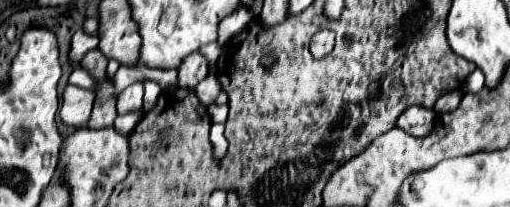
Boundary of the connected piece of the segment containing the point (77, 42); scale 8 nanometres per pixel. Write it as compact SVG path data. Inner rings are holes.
M76 31L76 33L72 35L72 41L70 41L68 61L70 61L72 65L78 65L78 63L82 61L82 57L84 57L88 51L96 49L96 47L98 47L98 39L96 39L96 37L86 35L84 31Z

